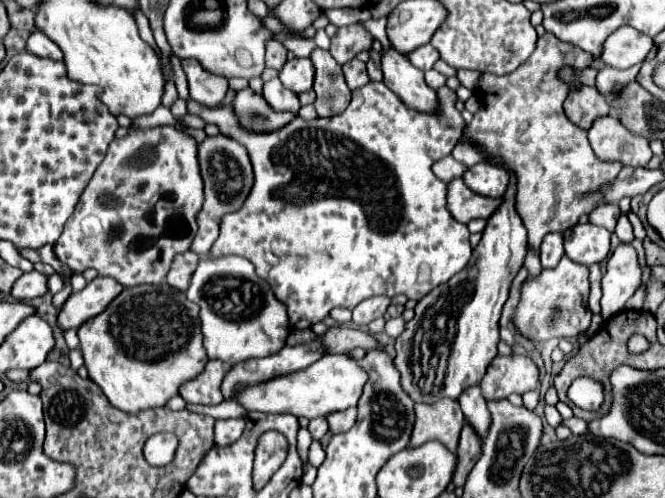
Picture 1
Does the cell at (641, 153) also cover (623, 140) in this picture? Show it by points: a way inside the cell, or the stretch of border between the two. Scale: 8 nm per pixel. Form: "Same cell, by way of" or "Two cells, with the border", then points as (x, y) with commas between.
Same cell, by way of (631, 150)

